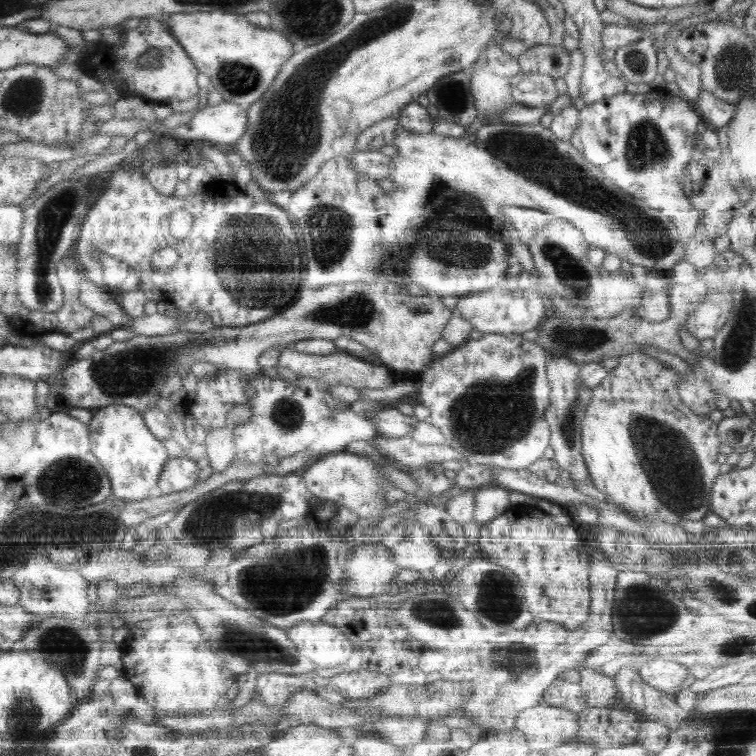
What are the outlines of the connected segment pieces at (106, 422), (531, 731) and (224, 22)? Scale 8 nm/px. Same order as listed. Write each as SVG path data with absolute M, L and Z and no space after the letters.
M110 405L98 408L85 415L91 434L92 455L108 476L112 497L122 502L139 502L157 493L159 481L168 464L173 460L175 450L160 442L144 424L140 411L124 405Z
M538 703L517 714L514 728L523 732L535 749L552 749L575 740L577 712Z
M230 10L174 14L162 16L162 20L171 28L202 78L209 82L209 97L233 102L246 111L272 88L282 66L296 52L282 32L252 25L245 16Z

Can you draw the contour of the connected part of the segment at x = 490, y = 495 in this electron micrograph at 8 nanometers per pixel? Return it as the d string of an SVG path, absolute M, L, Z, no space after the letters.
M496 484L476 490L474 530L482 523L491 522L494 518L505 514L516 500L512 492Z

